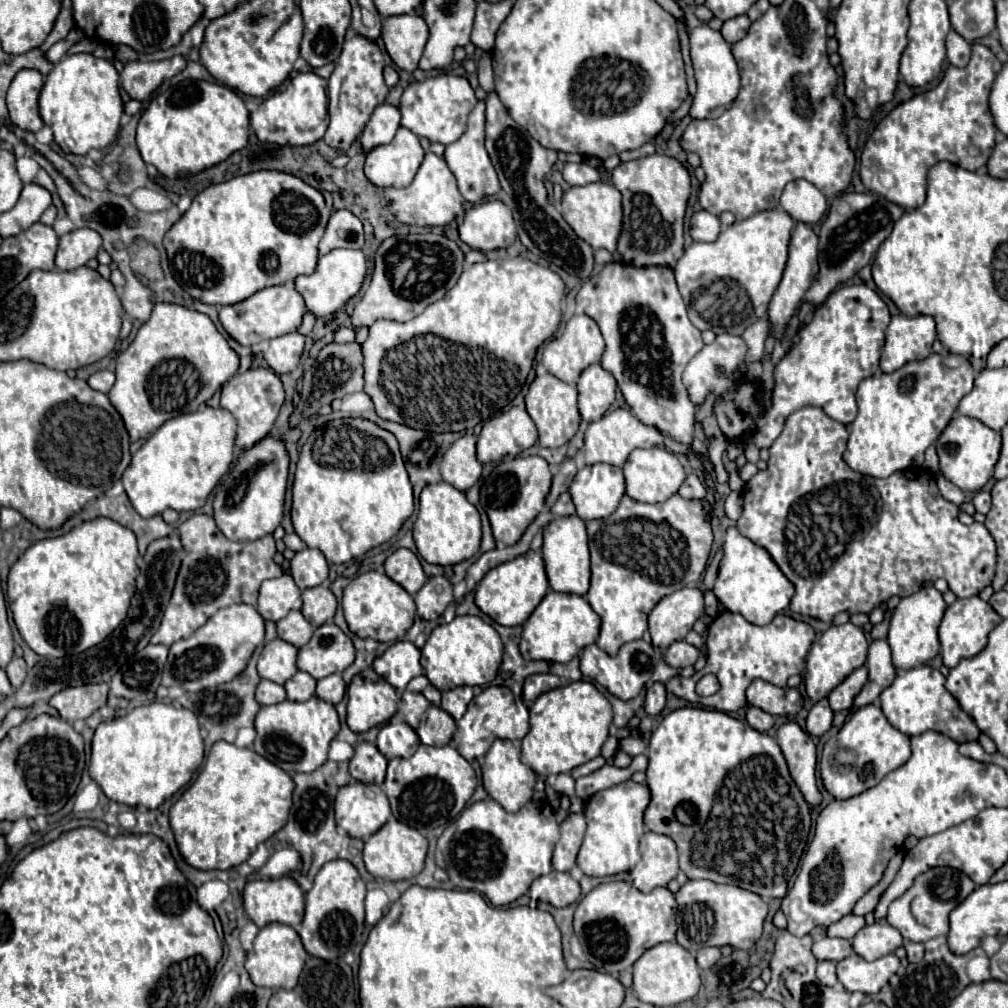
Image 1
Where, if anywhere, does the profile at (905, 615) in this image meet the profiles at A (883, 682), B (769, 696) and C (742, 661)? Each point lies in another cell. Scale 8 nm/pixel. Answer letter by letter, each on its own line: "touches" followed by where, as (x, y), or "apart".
A: touches (891, 656)
B: apart
C: apart

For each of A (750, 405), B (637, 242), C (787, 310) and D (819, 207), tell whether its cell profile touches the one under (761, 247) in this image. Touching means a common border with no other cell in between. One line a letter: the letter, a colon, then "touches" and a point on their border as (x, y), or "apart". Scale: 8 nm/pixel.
A: touches (730, 334)
B: touches (679, 258)
C: touches (783, 268)
D: touches (787, 213)

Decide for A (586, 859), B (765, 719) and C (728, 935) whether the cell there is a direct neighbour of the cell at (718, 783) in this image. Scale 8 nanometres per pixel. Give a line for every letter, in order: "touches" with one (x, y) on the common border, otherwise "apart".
A: touches (646, 807)
B: touches (755, 729)
C: touches (731, 885)

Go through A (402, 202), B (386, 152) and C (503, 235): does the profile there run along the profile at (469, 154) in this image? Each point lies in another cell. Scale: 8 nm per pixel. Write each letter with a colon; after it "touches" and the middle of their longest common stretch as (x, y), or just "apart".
A: touches (454, 178)
B: apart
C: touches (483, 199)

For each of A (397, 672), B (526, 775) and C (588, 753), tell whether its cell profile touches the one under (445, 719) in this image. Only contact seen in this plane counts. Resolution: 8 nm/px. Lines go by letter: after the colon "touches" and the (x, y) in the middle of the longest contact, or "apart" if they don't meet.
A: apart
B: apart
C: apart

